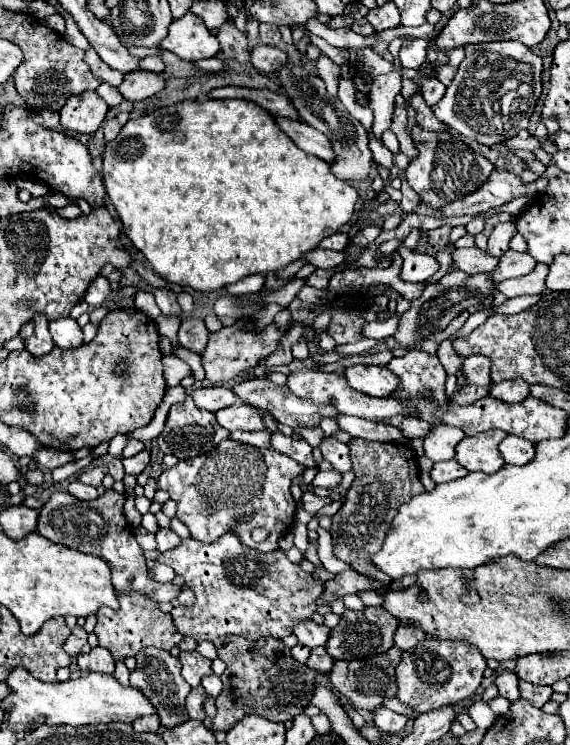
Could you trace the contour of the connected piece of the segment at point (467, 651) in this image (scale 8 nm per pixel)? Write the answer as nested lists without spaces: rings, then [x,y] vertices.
[[[424,639],[416,647],[402,651],[402,659],[396,667],[396,697],[416,713],[434,711],[442,705],[458,703],[472,695],[482,681],[484,669],[486,659],[474,645],[468,645],[466,641]]]

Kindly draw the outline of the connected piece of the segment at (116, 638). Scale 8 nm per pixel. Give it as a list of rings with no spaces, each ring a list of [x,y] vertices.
[[[140,593],[118,595],[118,601],[120,601],[118,611],[100,607],[100,613],[96,613],[98,623],[94,627],[94,633],[98,635],[100,645],[106,647],[116,661],[124,661],[126,657],[136,657],[136,653],[140,653],[140,649],[144,647],[156,647],[156,649],[170,651],[182,641],[182,635],[176,631],[172,623],[172,615],[164,615],[158,609],[156,601],[150,601]]]

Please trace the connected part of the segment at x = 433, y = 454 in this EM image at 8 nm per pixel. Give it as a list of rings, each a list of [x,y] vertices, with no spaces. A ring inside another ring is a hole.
[[[438,425],[424,437],[426,457],[434,463],[454,459],[454,447],[460,443],[464,433],[450,425]]]

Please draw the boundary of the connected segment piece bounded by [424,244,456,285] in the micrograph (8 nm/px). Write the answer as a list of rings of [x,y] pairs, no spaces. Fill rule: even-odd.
[[[448,244],[447,246],[447,251],[444,252],[438,252],[435,255],[435,258],[438,260],[440,263],[440,269],[439,271],[430,277],[428,280],[426,280],[424,283],[426,285],[433,284],[440,280],[444,275],[446,275],[449,271],[449,269],[452,267],[453,261],[452,261],[452,252],[456,248],[454,247],[453,244]]]

